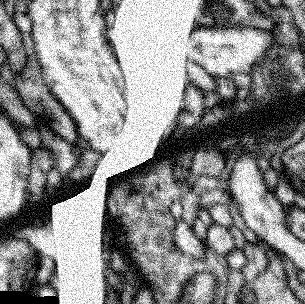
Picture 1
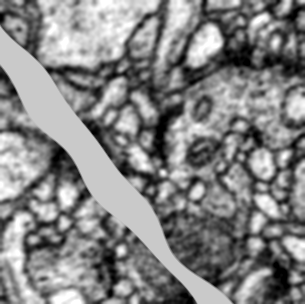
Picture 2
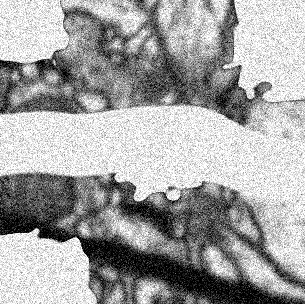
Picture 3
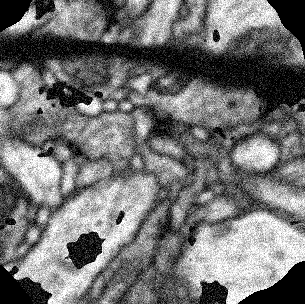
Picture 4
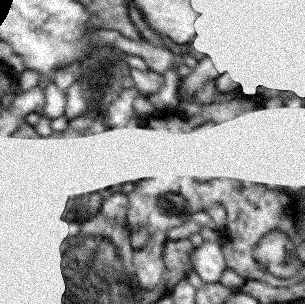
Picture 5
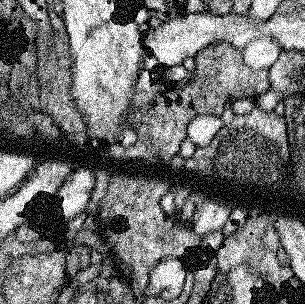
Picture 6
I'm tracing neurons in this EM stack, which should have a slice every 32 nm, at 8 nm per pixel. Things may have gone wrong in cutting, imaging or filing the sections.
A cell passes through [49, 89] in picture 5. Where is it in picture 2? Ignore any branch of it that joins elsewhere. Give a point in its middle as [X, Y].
[49, 213]

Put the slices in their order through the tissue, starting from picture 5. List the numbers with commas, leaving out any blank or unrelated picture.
5, 2, 3, 6, 4, 1

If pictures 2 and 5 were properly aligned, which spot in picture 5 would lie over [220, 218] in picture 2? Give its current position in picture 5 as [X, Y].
[140, 284]

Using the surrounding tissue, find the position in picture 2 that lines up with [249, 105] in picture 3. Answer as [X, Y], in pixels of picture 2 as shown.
[87, 63]

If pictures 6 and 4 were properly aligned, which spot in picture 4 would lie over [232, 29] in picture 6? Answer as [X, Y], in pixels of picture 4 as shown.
[0, 128]

